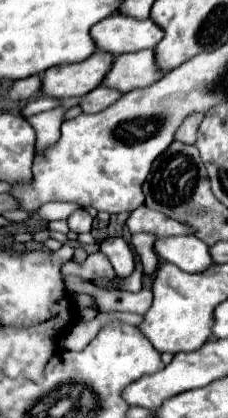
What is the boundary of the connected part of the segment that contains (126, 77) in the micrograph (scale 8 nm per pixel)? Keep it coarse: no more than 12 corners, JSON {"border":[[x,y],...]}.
{"border":[[155,50],[119,54],[103,84],[119,92],[151,86],[165,72]]}

